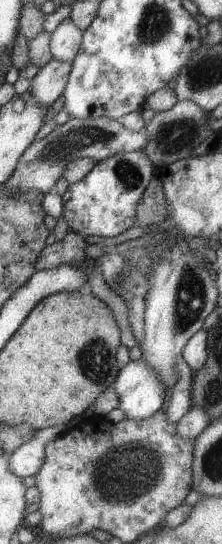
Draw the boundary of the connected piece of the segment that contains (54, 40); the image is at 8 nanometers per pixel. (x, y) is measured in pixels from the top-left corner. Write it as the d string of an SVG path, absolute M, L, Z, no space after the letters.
M65 16L50 33L48 42L52 58L71 63L82 44L83 30L79 30L69 16Z

